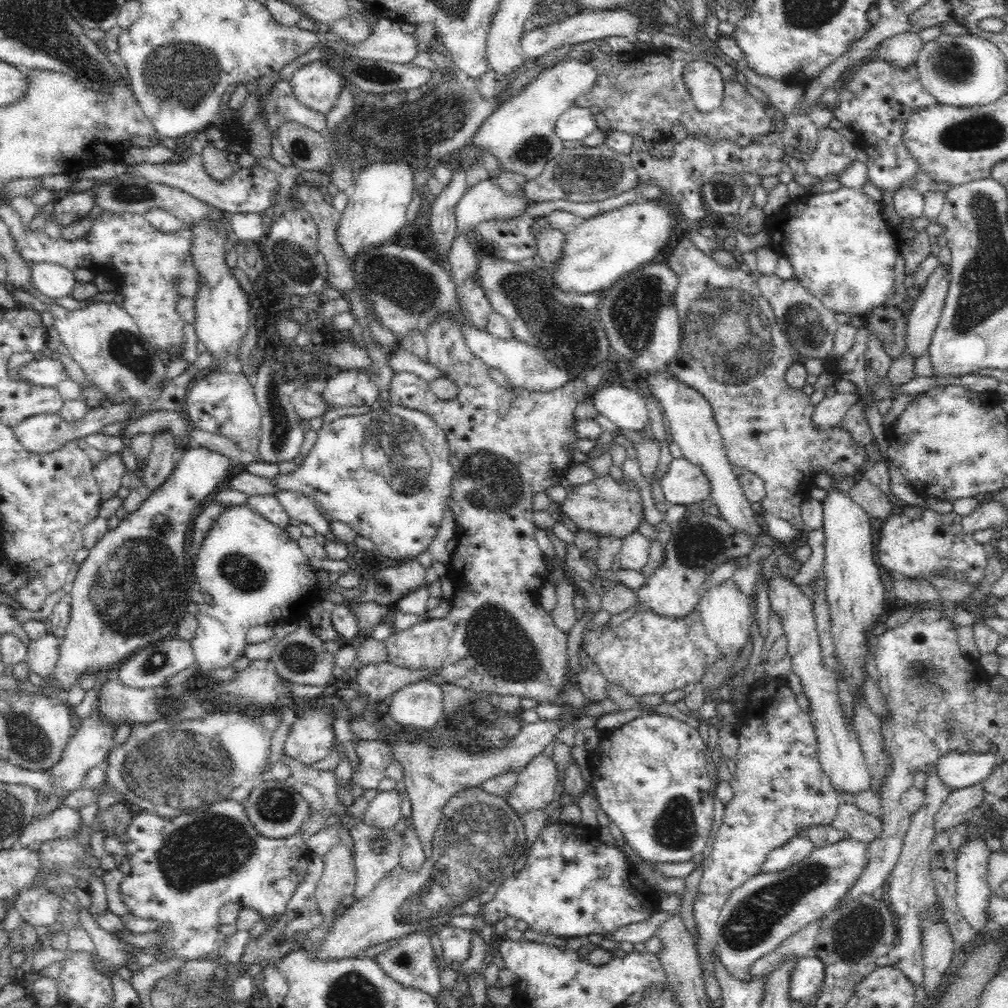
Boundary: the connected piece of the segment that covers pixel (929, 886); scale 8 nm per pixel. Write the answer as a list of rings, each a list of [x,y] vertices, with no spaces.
[[[932,768],[927,776],[928,781],[923,796],[924,803],[911,816],[910,826],[908,826],[906,836],[904,836],[902,842],[900,858],[898,858],[886,880],[886,886],[888,887],[886,901],[893,912],[896,913],[897,941],[888,954],[879,956],[876,959],[876,964],[879,967],[892,966],[898,971],[902,971],[904,977],[908,978],[908,982],[912,983],[914,988],[922,988],[923,984],[923,958],[920,950],[920,920],[922,920],[922,917],[920,917],[920,914],[933,913],[934,903],[939,903],[929,869],[929,848],[937,833],[934,822],[936,822],[936,814],[942,809],[945,798],[952,791],[940,781],[936,768]]]

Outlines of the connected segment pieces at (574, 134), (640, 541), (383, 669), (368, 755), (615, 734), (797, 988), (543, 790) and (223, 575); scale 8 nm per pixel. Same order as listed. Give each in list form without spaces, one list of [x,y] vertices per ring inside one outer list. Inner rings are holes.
[[[574,104],[557,118],[554,132],[563,141],[581,142],[583,138],[598,130],[594,115],[589,108],[580,108],[580,105]]]
[[[633,531],[622,539],[621,551],[617,558],[623,568],[642,572],[648,558],[652,556],[653,545],[646,533]]]
[[[368,662],[362,664],[355,676],[356,685],[364,698],[377,702],[390,697],[398,689],[424,680],[428,674],[434,674],[428,669],[410,669],[386,662]]]
[[[360,740],[355,752],[359,763],[355,766],[353,781],[363,790],[378,790],[388,766],[394,762],[392,748],[382,740]]]
[[[656,713],[642,714],[637,716],[633,720],[622,724],[620,727],[616,727],[604,734],[600,746],[595,750],[588,753],[588,765],[592,772],[592,778],[594,784],[596,784],[596,795],[598,795],[598,801],[600,801],[600,808],[610,818],[610,821],[614,822],[618,828],[620,828],[624,842],[631,846],[631,848],[647,862],[686,862],[700,857],[704,852],[706,846],[706,840],[708,840],[708,834],[712,830],[712,824],[714,820],[714,801],[711,794],[711,776],[708,772],[708,766],[706,761],[707,746],[704,744],[704,740],[699,734],[699,730],[695,730],[687,723],[677,720],[676,718],[664,715],[658,715]],[[664,778],[670,778],[668,784],[664,784]]]
[[[814,956],[802,957],[796,960],[790,972],[788,999],[811,1004],[821,988],[824,980],[824,964]]]
[[[543,753],[536,756],[518,776],[518,783],[506,794],[507,804],[513,808],[524,825],[524,816],[528,812],[542,811],[546,809],[555,798],[557,783],[559,782],[556,772],[557,764]]]
[[[246,503],[226,506],[224,512],[220,512],[196,554],[193,569],[196,588],[208,599],[206,603],[198,605],[196,618],[199,625],[191,640],[196,668],[204,674],[217,668],[234,668],[234,662],[245,654],[248,644],[246,635],[250,628],[262,624],[274,627],[290,621],[293,609],[305,602],[314,588],[318,588],[314,577],[316,570],[308,562],[297,540],[291,538],[285,528],[266,520]]]

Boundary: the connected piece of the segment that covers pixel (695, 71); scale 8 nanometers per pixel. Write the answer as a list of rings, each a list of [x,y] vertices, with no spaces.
[[[701,60],[686,64],[684,82],[693,102],[700,108],[718,107],[724,96],[724,83],[714,62]]]

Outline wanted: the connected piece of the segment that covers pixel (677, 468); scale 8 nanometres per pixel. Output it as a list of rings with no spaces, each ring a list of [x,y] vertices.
[[[682,458],[673,459],[666,472],[660,478],[664,502],[688,505],[708,498],[710,483],[706,475],[690,461]]]

